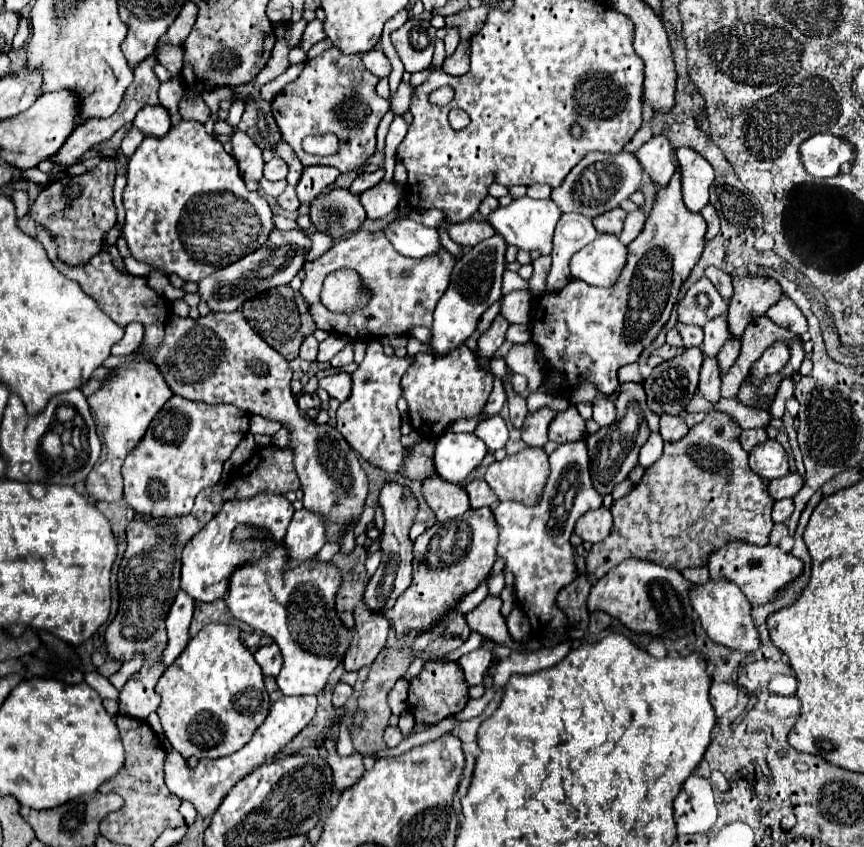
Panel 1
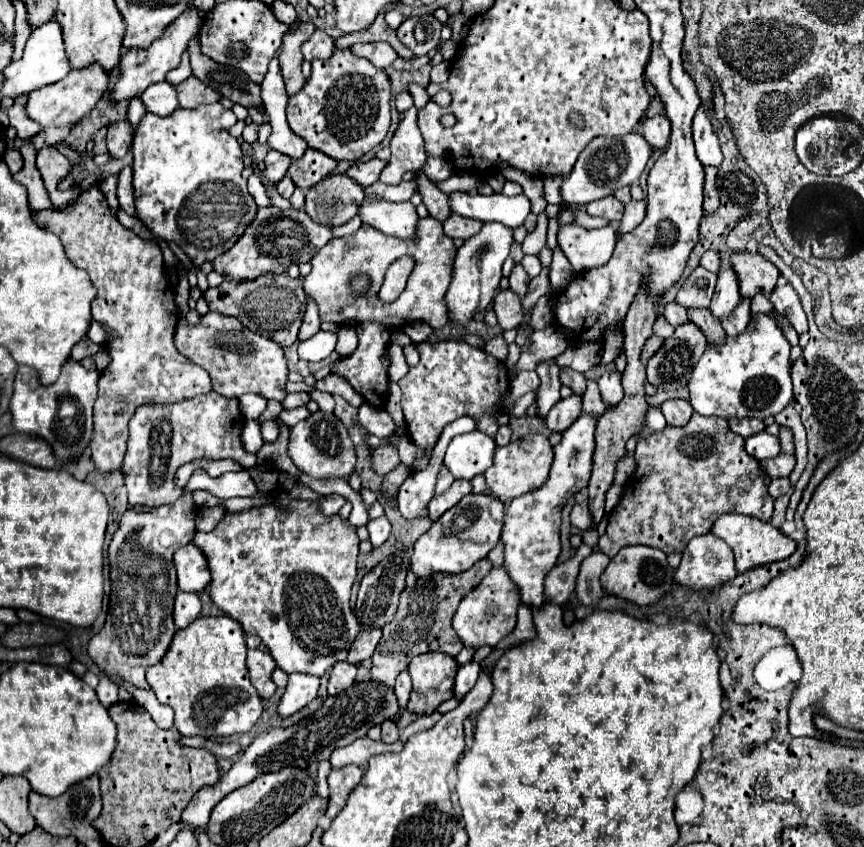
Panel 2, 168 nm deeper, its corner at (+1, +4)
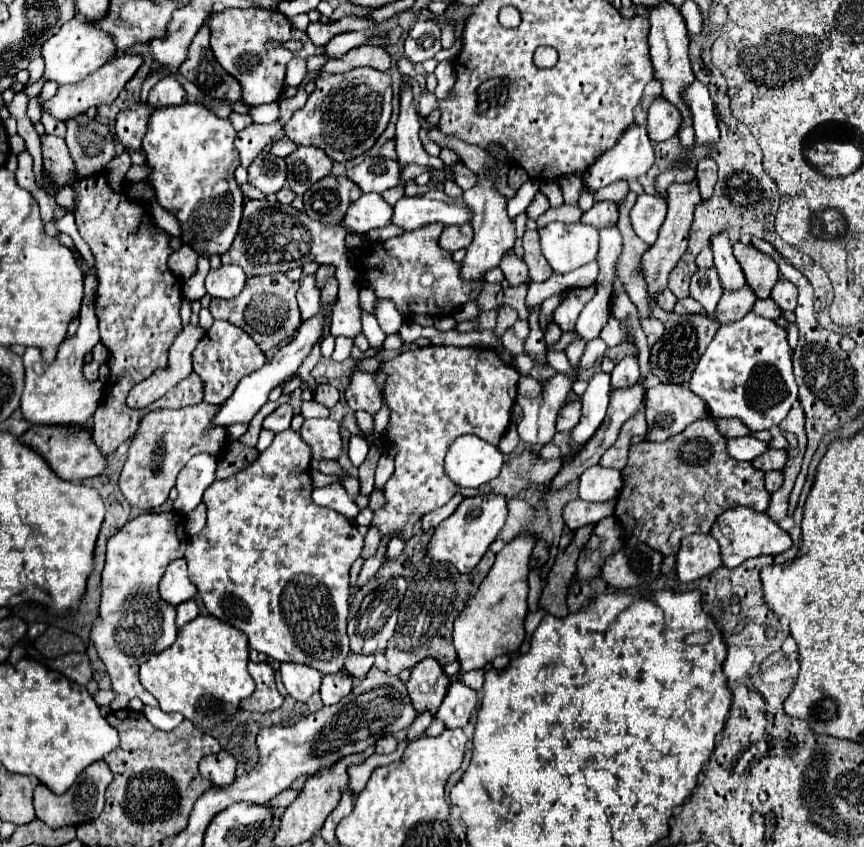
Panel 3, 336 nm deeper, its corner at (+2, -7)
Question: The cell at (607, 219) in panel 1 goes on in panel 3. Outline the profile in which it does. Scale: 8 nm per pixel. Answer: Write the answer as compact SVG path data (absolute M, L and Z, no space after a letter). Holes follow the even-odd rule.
M596 201L592 205L592 209L588 209L582 215L582 223L594 225L598 229L614 227L616 221L618 221L618 209L616 209L616 205L612 201Z

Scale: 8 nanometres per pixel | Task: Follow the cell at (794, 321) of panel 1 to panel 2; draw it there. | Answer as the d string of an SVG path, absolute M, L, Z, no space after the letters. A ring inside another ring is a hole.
M791 284L777 286L771 292L769 300L771 300L775 312L781 314L781 316L785 316L799 334L807 332L807 316L805 316L805 310L801 306L801 300L799 300L797 292L791 288Z

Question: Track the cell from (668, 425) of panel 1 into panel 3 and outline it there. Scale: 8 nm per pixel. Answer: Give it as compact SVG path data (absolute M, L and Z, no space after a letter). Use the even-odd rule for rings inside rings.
M658 383L650 387L644 395L644 405L646 405L646 423L648 423L646 441L652 443L666 441L672 435L682 433L690 423L708 417L706 403L702 403L702 399L696 393L692 393L688 387L676 383Z

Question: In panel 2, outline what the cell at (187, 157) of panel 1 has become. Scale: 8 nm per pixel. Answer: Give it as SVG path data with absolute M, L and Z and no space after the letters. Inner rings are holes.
M219 102L215 104L209 104L209 106L197 106L193 110L187 110L187 108L177 108L171 116L167 118L159 118L159 116L151 116L151 114L145 114L143 120L139 122L135 134L133 134L133 144L131 144L131 152L133 152L133 196L135 196L135 218L139 218L143 222L143 226L163 238L165 242L175 242L187 256L189 260L193 262L195 268L199 268L201 264L205 262L211 262L215 260L219 254L227 252L245 232L245 228L255 220L255 214L257 214L257 204L253 200L253 196L249 194L247 190L247 180L243 180L241 172L243 172L243 150L237 142L237 138L233 138L229 134L229 126L233 126L237 122L235 114L229 110L229 108L223 108Z

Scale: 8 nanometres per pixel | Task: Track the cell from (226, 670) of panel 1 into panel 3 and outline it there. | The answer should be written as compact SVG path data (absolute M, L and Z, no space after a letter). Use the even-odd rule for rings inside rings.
M198 615L178 631L178 639L170 649L150 655L150 659L140 665L140 683L158 699L162 711L166 713L178 711L198 729L210 733L220 721L234 715L238 711L240 701L248 697L256 687L254 679L246 671L248 651L250 651L248 639L242 631L212 615Z

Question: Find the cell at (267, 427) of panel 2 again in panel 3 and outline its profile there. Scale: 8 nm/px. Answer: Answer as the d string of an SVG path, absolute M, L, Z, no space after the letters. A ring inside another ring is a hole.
M286 429L282 433L276 433L274 435L274 441L272 445L262 451L258 455L258 459L248 465L246 469L234 473L232 477L228 479L222 479L222 481L214 481L206 491L204 491L204 505L208 507L208 521L206 521L206 527L198 533L198 535L192 535L188 537L188 545L186 545L186 555L184 559L188 561L188 575L190 575L190 581L196 585L198 589L198 595L202 597L206 609L210 611L210 615L230 623L232 627L240 629L246 633L248 637L248 643L252 649L256 651L262 651L266 653L268 657L276 659L276 661L286 661L286 659L294 659L296 663L310 663L310 667L322 671L324 675L326 673L334 673L334 671L340 671L344 669L344 659L346 655L350 653L350 647L348 647L348 635L346 635L346 617L348 617L348 587L350 587L350 581L348 581L348 573L350 573L350 565L360 557L360 551L362 551L362 545L364 545L364 535L360 535L360 531L356 527L350 525L350 521L336 513L336 511L330 511L326 507L320 507L312 501L310 493L312 493L312 479L310 479L310 447L302 441L300 433L292 431L292 429Z

